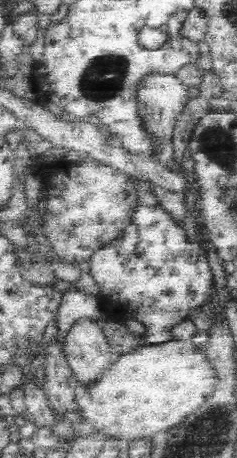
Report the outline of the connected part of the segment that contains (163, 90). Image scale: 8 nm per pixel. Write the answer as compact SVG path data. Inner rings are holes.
M151 70L151 72L145 72L137 80L135 94L140 107L140 115L145 119L148 131L154 132L154 136L158 136L160 142L163 142L163 146L168 147L168 149L171 143L173 124L175 124L190 92L190 89L181 82L176 72Z

